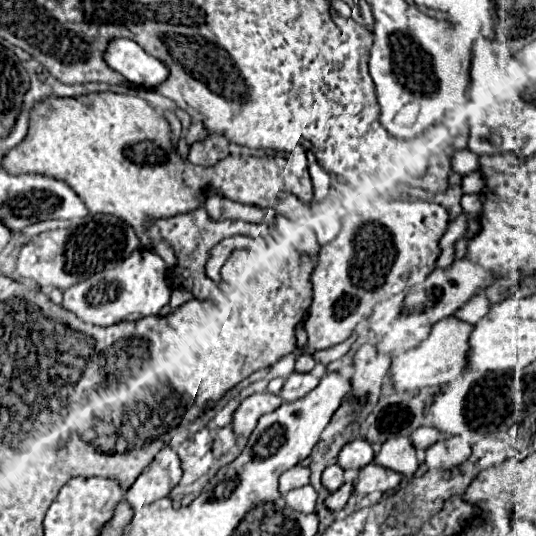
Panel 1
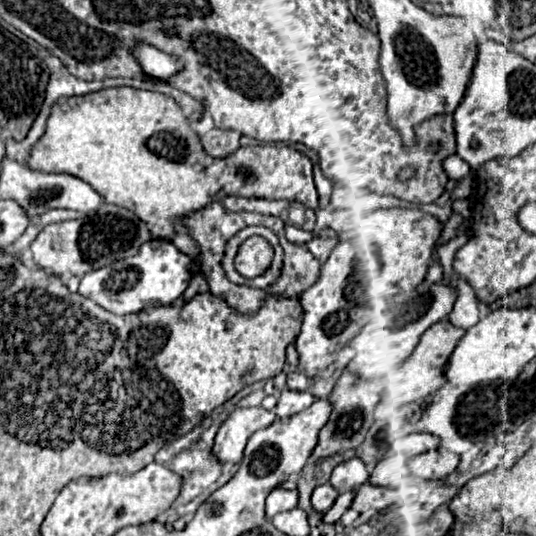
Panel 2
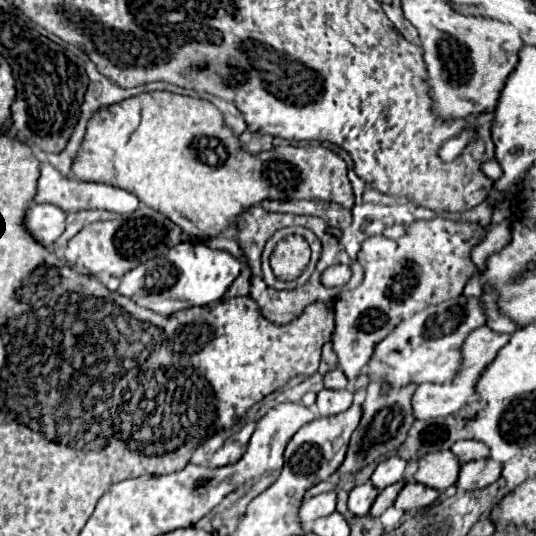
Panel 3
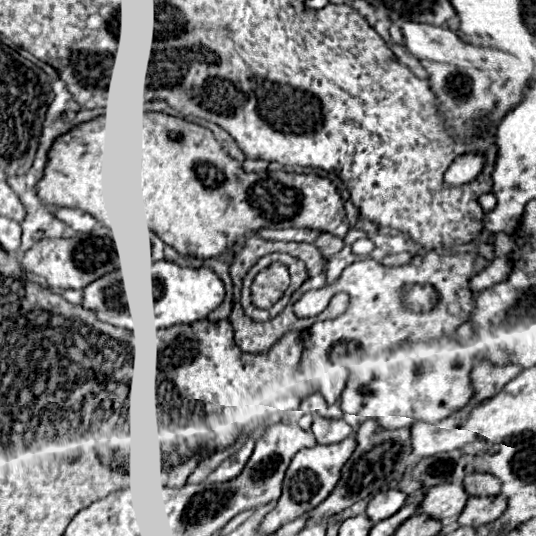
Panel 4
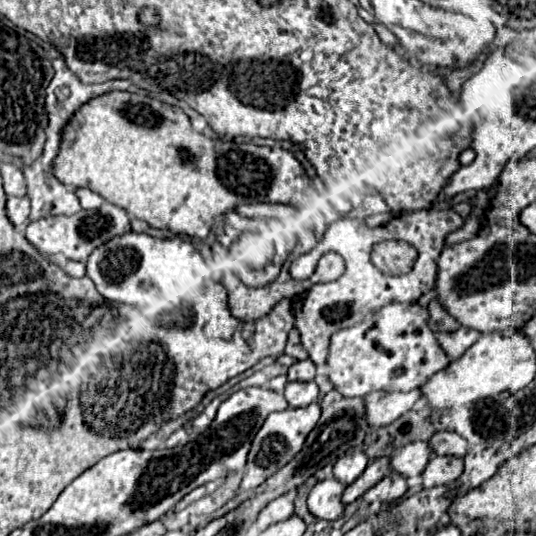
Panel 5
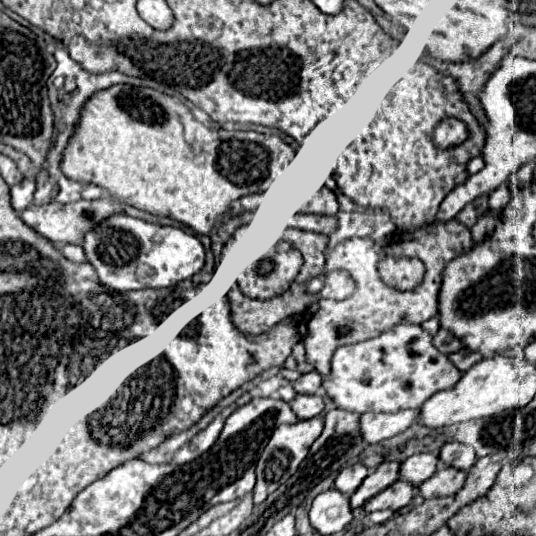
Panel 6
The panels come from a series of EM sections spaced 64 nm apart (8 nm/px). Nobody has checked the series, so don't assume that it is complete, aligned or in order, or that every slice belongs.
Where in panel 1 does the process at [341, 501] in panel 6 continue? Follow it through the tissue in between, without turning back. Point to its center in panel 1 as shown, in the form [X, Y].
[333, 479]

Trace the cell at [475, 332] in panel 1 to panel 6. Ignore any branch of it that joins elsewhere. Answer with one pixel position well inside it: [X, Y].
[497, 383]

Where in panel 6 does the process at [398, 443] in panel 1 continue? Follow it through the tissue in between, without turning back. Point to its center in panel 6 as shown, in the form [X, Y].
[416, 469]

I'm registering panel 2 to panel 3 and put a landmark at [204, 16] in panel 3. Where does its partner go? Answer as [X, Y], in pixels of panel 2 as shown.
[174, 14]

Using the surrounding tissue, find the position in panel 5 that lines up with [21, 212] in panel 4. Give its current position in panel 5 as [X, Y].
[26, 190]

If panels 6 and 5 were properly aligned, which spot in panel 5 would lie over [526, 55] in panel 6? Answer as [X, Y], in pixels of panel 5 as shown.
[514, 54]

